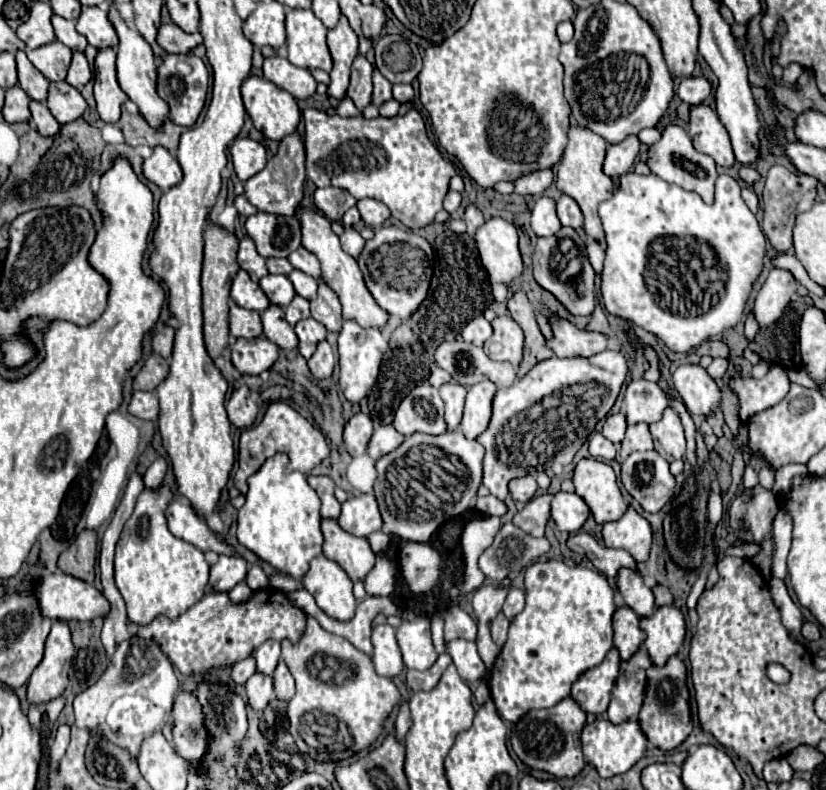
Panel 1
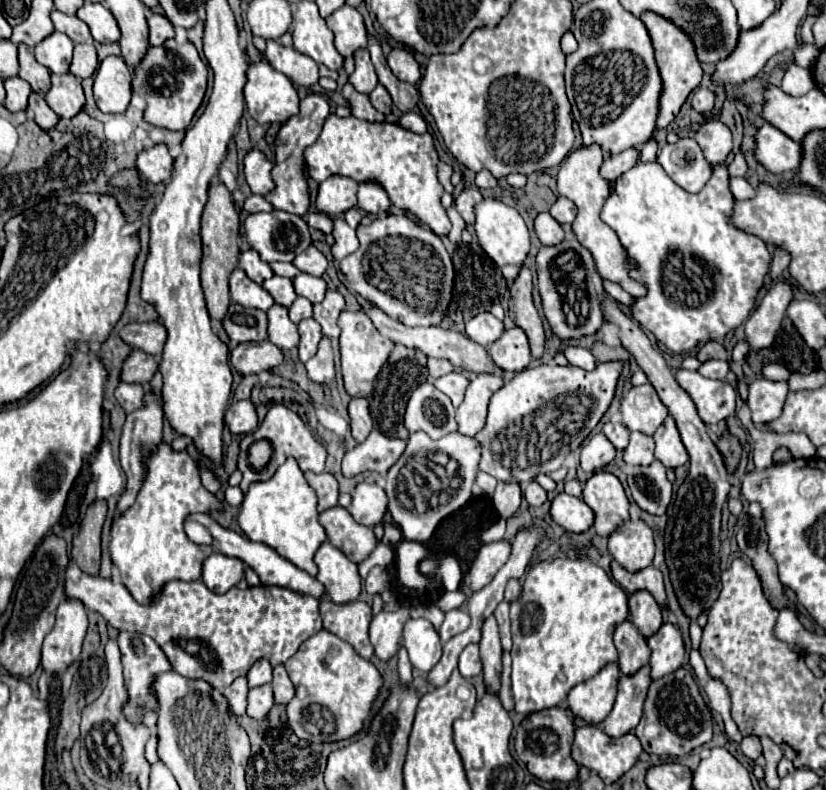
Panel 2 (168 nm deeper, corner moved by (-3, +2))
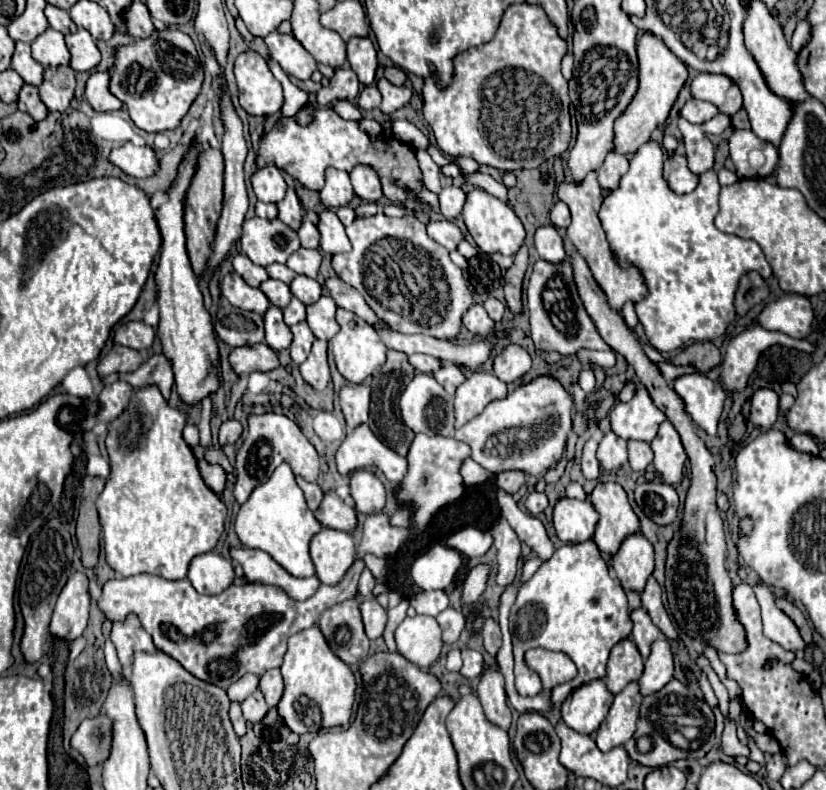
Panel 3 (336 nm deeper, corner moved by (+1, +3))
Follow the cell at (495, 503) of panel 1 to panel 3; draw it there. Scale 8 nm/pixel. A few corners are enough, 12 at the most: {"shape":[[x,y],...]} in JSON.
{"shape":[[521,470],[497,476],[497,486],[515,494],[525,482]]}

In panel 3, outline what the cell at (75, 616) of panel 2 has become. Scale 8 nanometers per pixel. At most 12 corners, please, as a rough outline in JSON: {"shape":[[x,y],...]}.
{"shape":[[75,572],[57,598],[51,634],[67,640],[87,626],[89,578]]}

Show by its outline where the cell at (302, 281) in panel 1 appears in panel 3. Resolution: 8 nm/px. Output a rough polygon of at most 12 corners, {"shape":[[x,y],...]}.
{"shape":[[295,276],[291,292],[305,306],[321,298],[321,286],[307,276]]}

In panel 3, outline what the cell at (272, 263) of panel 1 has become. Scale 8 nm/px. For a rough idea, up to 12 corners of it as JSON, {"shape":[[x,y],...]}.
{"shape":[[269,264],[267,274],[291,284],[297,276],[285,264]]}

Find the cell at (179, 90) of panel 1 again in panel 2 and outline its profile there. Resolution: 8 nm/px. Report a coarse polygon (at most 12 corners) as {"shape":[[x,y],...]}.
{"shape":[[193,43],[149,47],[133,71],[145,121],[187,129],[207,89]]}

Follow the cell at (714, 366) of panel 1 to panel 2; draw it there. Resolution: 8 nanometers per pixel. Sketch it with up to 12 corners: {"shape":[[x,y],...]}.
{"shape":[[709,359],[699,373],[709,379],[725,379],[729,363]]}

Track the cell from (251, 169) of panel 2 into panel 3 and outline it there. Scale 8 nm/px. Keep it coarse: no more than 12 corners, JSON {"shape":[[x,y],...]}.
{"shape":[[261,168],[251,178],[261,202],[281,202],[287,184],[279,168]]}

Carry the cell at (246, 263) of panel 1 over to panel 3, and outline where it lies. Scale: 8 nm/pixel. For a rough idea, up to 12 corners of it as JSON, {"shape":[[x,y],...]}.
{"shape":[[245,254],[233,258],[233,268],[249,286],[269,278],[265,268]]}

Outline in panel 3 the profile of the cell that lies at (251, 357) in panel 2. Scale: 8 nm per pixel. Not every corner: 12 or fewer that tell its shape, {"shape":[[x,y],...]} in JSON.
{"shape":[[267,344],[233,348],[235,374],[269,372],[279,366]]}

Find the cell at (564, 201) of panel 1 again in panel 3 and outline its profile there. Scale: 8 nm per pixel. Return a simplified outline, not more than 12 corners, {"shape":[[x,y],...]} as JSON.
{"shape":[[561,200],[551,210],[555,228],[565,228],[571,222],[569,208]]}

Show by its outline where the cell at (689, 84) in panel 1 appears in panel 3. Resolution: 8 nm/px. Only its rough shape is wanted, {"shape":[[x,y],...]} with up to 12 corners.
{"shape":[[687,100],[681,114],[693,124],[703,124],[717,116],[711,102]]}

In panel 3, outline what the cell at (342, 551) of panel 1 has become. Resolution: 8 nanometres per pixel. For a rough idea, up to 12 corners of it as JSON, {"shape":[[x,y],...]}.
{"shape":[[333,490],[325,492],[315,516],[323,526],[351,532],[355,510]]}

